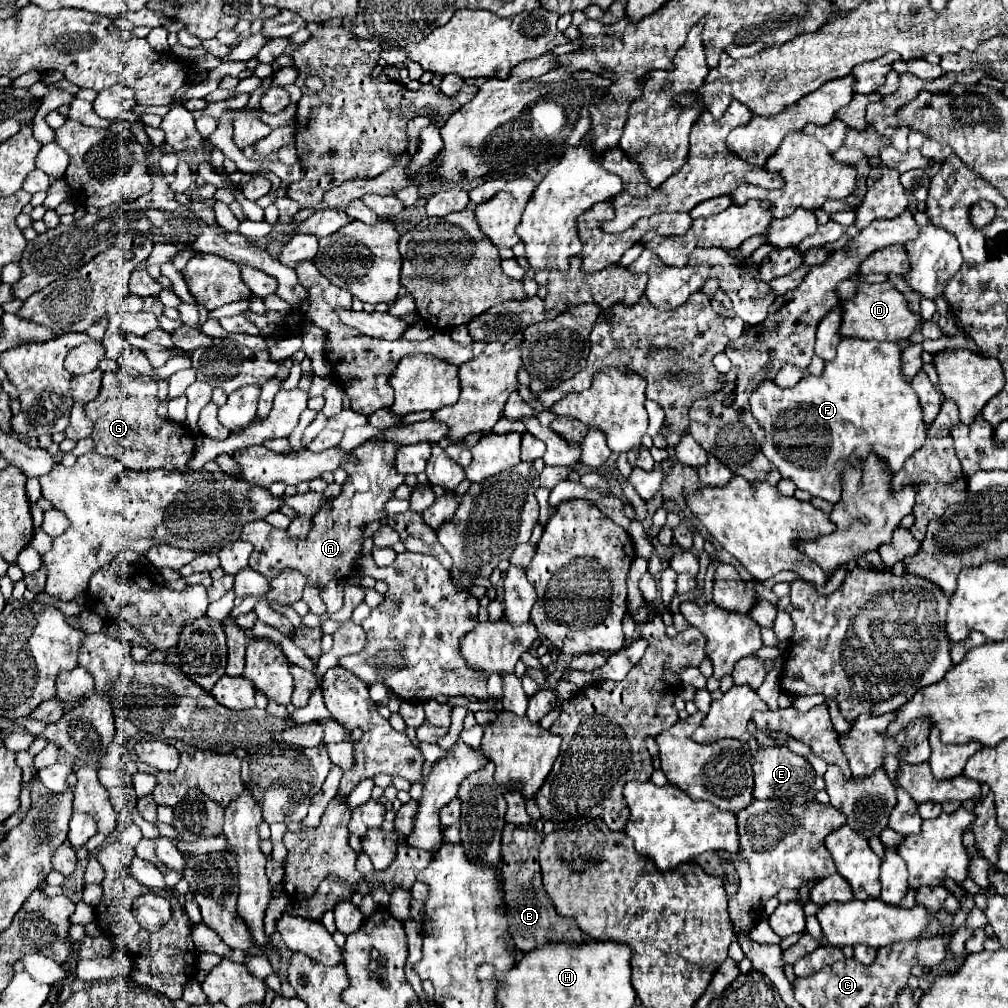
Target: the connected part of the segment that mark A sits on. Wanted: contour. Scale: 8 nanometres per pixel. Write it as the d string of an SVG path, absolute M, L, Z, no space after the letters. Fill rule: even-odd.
M367 440L353 450L359 458L359 464L353 468L345 466L347 482L339 498L327 500L327 504L313 516L313 528L305 540L291 542L285 530L279 530L265 520L247 522L241 540L255 546L249 566L263 574L267 580L273 580L283 568L295 568L307 576L311 586L325 586L329 580L347 578L357 570L357 560L361 554L361 526L385 518L383 506L393 498L397 486L403 484L403 474L395 472L395 452L401 448L397 442L385 440Z

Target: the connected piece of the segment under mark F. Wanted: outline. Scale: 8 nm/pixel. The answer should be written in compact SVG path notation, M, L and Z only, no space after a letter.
M843 338L839 348L837 348L837 358L833 362L825 362L825 370L815 376L815 374L805 374L793 388L785 388L781 390L779 386L775 386L771 380L765 380L759 384L759 388L753 392L751 396L751 412L753 416L759 420L759 424L765 428L765 444L763 444L763 454L775 464L775 468L781 472L783 478L793 480L797 484L797 488L807 490L811 496L819 496L823 500L829 502L839 502L839 494L841 494L841 470L845 464L855 464L859 458L865 458L867 454L877 454L879 458L885 458L887 464L891 466L893 472L901 470L905 458L909 458L915 450L919 450L925 444L925 436L927 436L927 426L923 424L923 408L919 404L919 398L915 396L915 390L911 388L911 384L907 382L907 378L903 376L903 348L895 342L877 342L877 340L859 340L859 338Z

